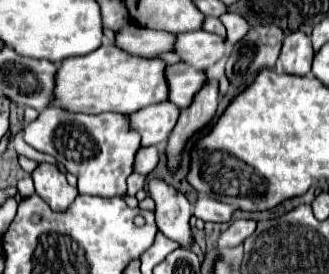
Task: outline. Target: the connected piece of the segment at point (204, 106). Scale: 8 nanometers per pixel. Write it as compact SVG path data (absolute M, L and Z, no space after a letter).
M210 79L210 83L206 83L206 87L202 87L202 91L194 97L194 103L182 109L180 119L168 137L166 159L170 173L178 171L180 155L184 151L184 145L192 139L192 135L196 135L214 121L216 107L218 107L218 83Z

